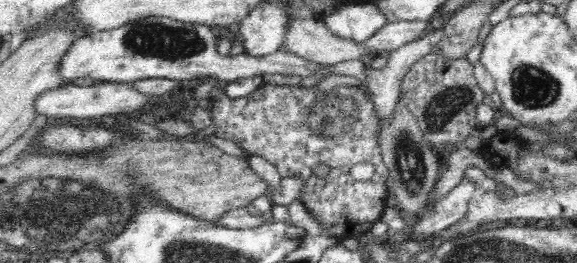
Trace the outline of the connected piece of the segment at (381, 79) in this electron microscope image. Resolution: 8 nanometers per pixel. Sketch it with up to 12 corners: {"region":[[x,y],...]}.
{"region":[[434,29],[393,50],[381,70],[366,65],[367,89],[381,126],[402,98],[410,67],[432,52]]}

